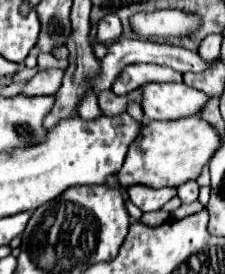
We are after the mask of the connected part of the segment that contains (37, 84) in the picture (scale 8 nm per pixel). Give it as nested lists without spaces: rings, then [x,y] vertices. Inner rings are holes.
[[[46,69],[36,73],[24,87],[26,95],[54,95],[62,85],[64,69]]]

